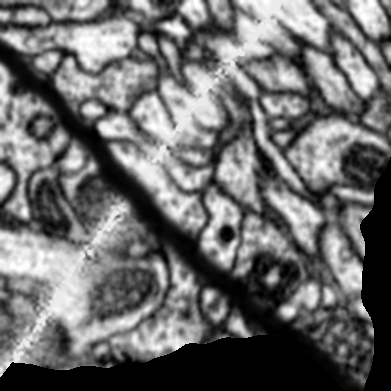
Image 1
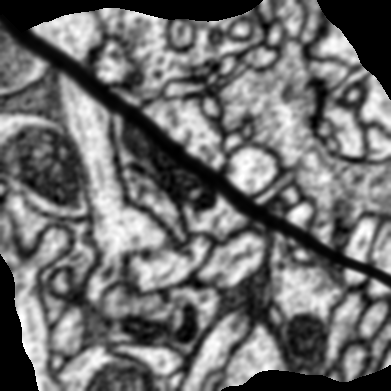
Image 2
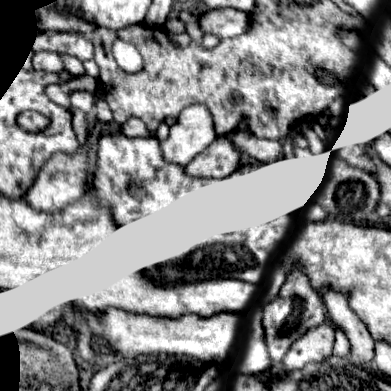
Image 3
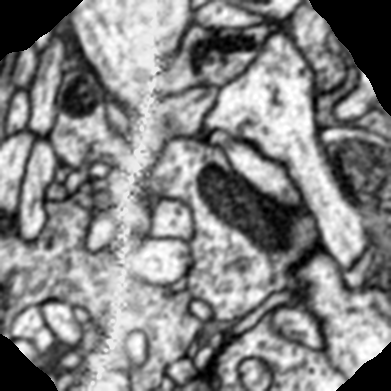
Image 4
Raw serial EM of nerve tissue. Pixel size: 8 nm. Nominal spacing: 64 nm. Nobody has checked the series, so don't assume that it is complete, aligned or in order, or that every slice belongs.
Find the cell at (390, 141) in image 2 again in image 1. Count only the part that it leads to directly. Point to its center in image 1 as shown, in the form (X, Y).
(193, 8)

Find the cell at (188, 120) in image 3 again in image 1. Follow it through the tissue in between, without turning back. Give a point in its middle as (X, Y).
(149, 111)

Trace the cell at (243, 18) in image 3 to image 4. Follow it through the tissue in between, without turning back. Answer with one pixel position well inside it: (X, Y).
(57, 314)

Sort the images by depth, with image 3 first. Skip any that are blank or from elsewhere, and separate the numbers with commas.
3, 4, 2, 1

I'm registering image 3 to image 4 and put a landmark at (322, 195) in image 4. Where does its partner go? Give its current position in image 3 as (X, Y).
(165, 337)

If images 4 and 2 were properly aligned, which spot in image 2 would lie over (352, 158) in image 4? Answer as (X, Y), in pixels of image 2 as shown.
(64, 187)

